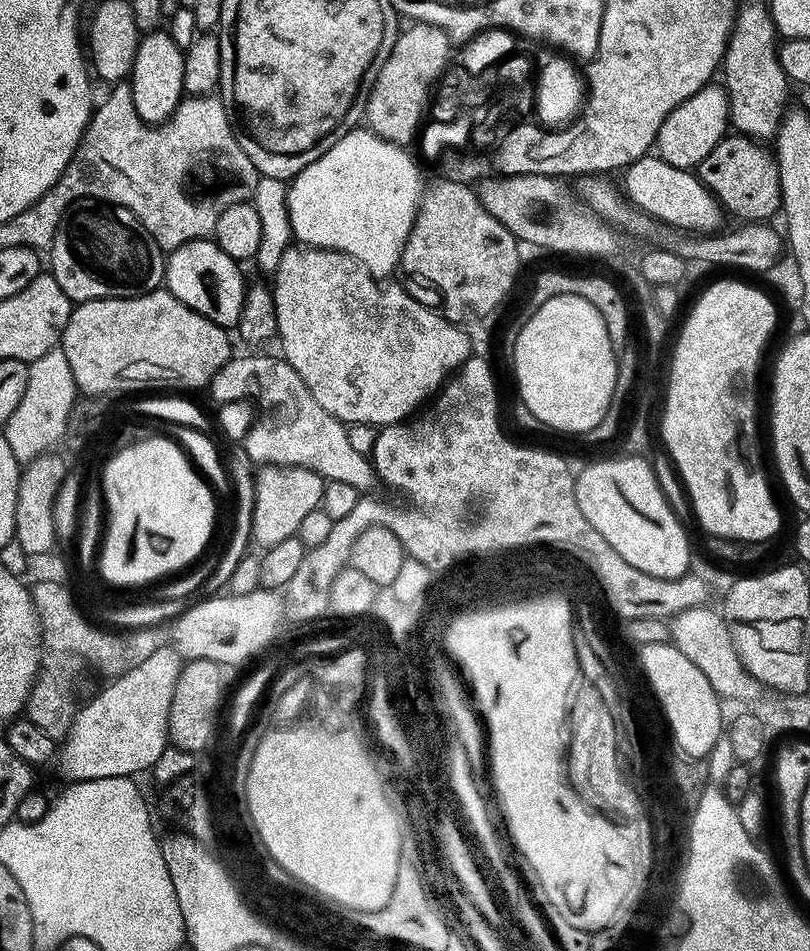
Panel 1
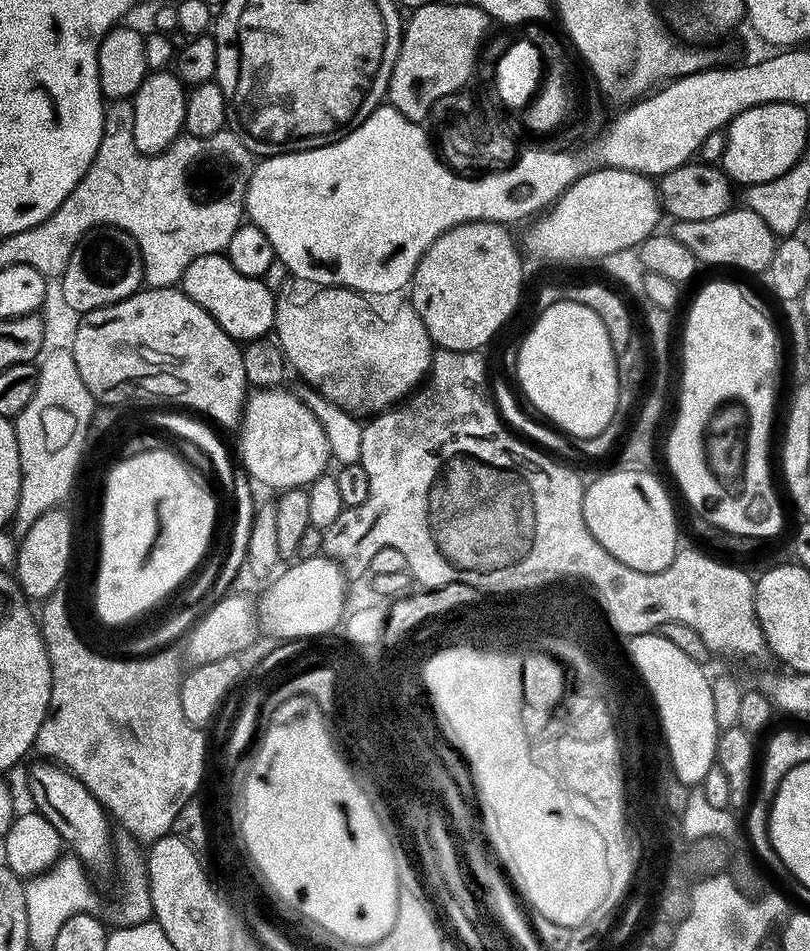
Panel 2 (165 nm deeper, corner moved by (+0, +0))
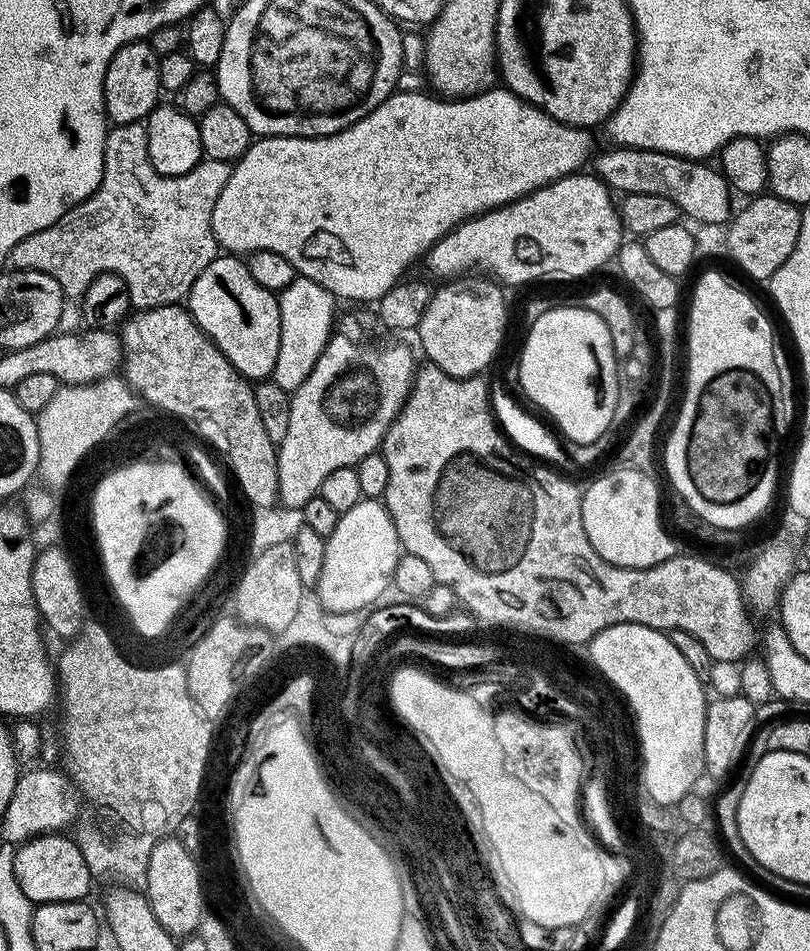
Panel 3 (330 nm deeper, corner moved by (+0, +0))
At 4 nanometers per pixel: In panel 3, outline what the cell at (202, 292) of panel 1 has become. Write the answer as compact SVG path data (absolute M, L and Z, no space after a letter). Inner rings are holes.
M221 258L211 260L202 270L196 272L196 281L186 297L186 307L192 313L194 322L222 350L222 354L233 364L244 379L249 382L267 381L273 375L279 348L279 302L277 293L266 290L254 282L242 270L239 259Z

